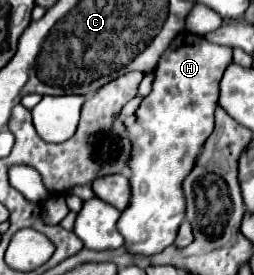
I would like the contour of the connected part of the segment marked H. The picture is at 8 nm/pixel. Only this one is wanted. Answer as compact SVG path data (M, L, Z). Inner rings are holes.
M181 32L161 56L161 62L155 68L155 82L153 90L141 102L137 114L137 124L143 128L143 134L133 140L137 152L133 152L129 160L131 174L131 204L121 212L117 228L125 238L125 250L131 256L151 256L161 252L163 248L171 246L181 220L185 218L185 198L181 190L183 178L193 168L195 158L201 152L205 136L213 130L213 110L219 98L219 82L223 78L225 68L231 62L231 48L211 44L205 38L189 32Z

